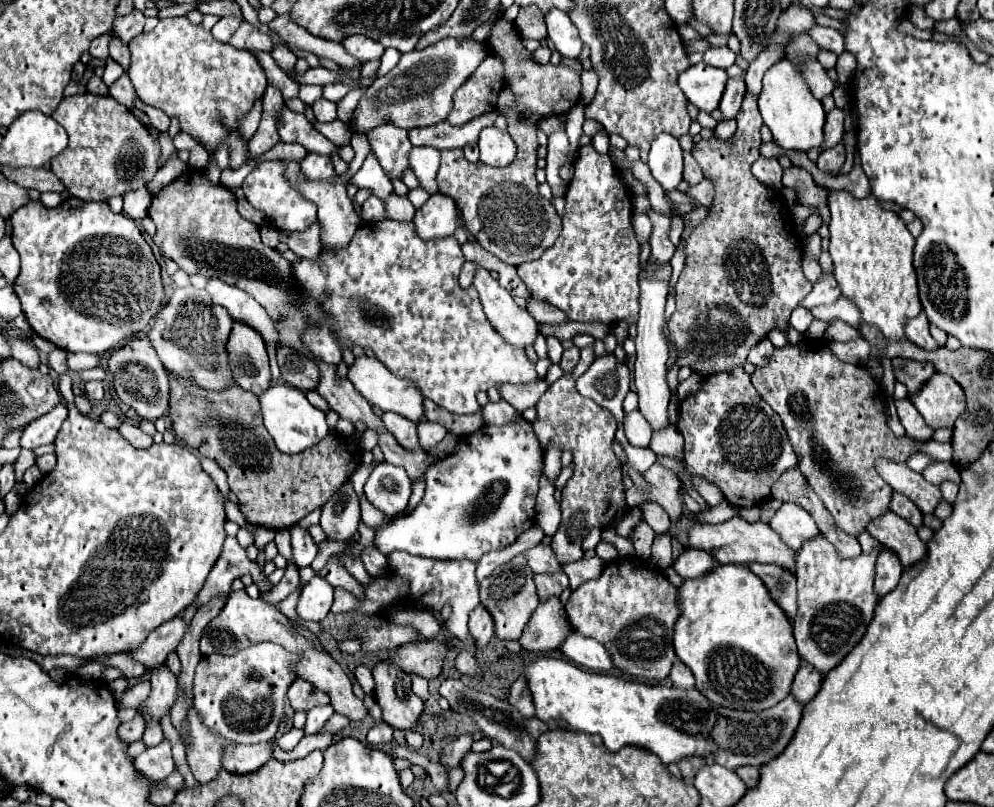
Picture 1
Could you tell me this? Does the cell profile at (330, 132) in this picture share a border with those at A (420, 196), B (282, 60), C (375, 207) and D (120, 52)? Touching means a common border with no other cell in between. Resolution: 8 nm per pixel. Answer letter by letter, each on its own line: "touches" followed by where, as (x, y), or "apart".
A: apart
B: apart
C: apart
D: apart

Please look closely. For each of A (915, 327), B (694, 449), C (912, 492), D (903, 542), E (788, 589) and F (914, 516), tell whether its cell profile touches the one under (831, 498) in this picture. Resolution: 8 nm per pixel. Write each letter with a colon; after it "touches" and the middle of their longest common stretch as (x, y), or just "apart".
A: apart
B: touches (777, 415)
C: touches (879, 473)
D: touches (873, 519)
E: apart
F: touches (890, 499)

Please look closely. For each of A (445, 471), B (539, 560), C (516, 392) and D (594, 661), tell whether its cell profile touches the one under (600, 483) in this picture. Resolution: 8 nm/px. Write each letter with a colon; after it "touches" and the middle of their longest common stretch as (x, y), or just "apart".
A: touches (537, 436)
B: touches (555, 554)
C: touches (541, 396)
D: apart

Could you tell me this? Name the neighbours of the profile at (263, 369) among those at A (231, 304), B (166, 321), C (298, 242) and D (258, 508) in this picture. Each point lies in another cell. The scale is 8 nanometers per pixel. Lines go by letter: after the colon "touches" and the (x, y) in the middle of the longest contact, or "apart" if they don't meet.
A: touches (252, 328)
B: touches (227, 354)
C: apart
D: touches (245, 389)

